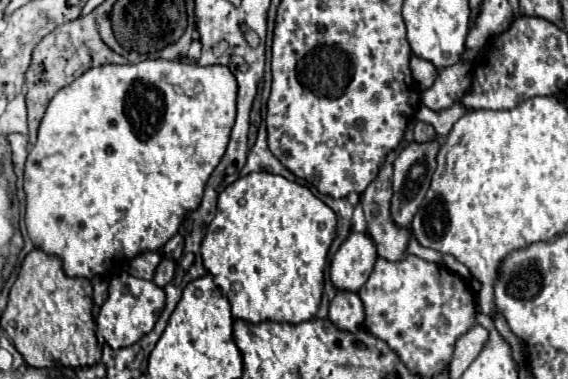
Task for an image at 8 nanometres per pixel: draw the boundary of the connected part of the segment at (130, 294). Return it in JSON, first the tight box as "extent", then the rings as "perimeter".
{"extent":[97,273,165,349],"perimeter":[[[121,273],[113,277],[109,283],[109,297],[97,315],[97,331],[113,349],[131,347],[135,341],[139,341],[153,329],[159,313],[163,311],[163,305],[165,305],[165,291],[161,287],[157,287],[153,281]]]}

